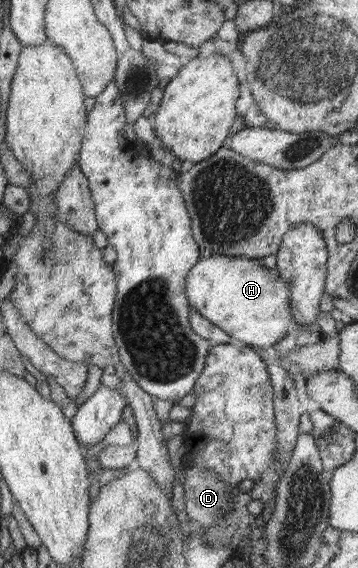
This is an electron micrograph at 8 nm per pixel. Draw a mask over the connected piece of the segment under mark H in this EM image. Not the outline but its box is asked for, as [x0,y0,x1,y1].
[185,257,294,350]

